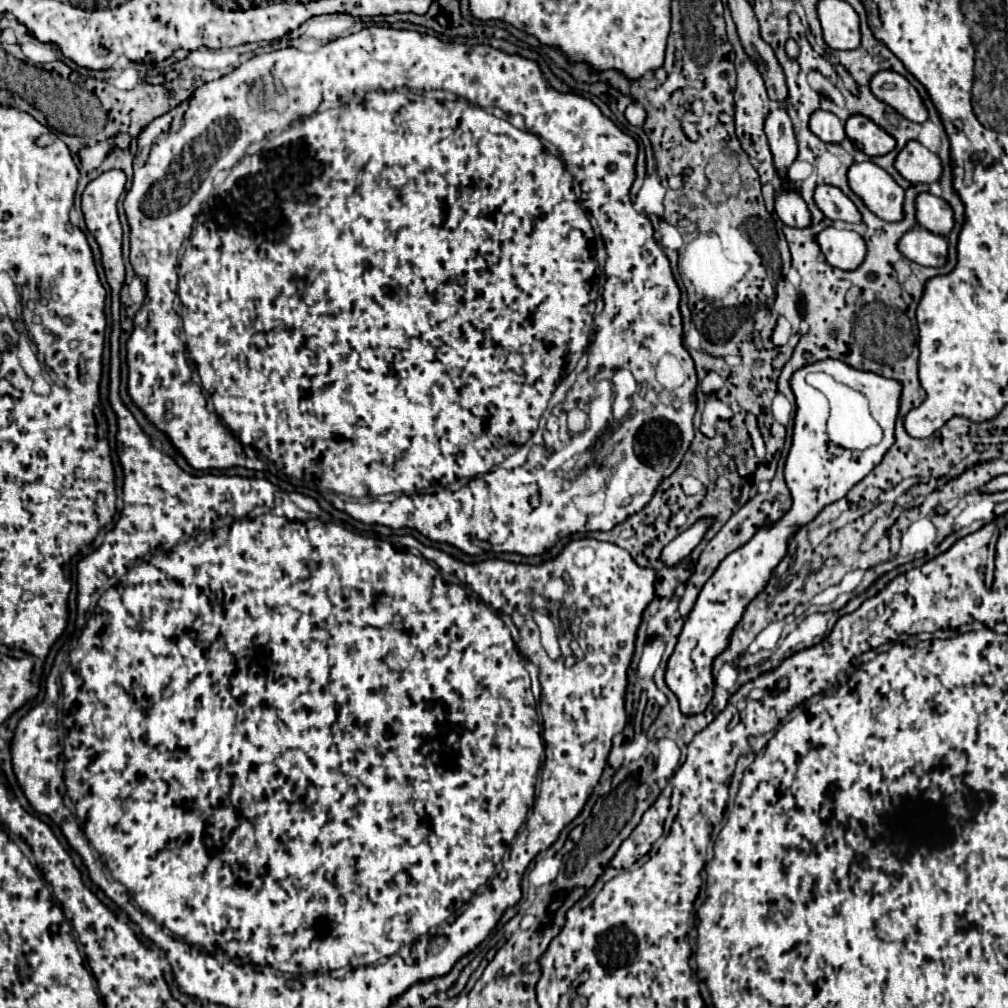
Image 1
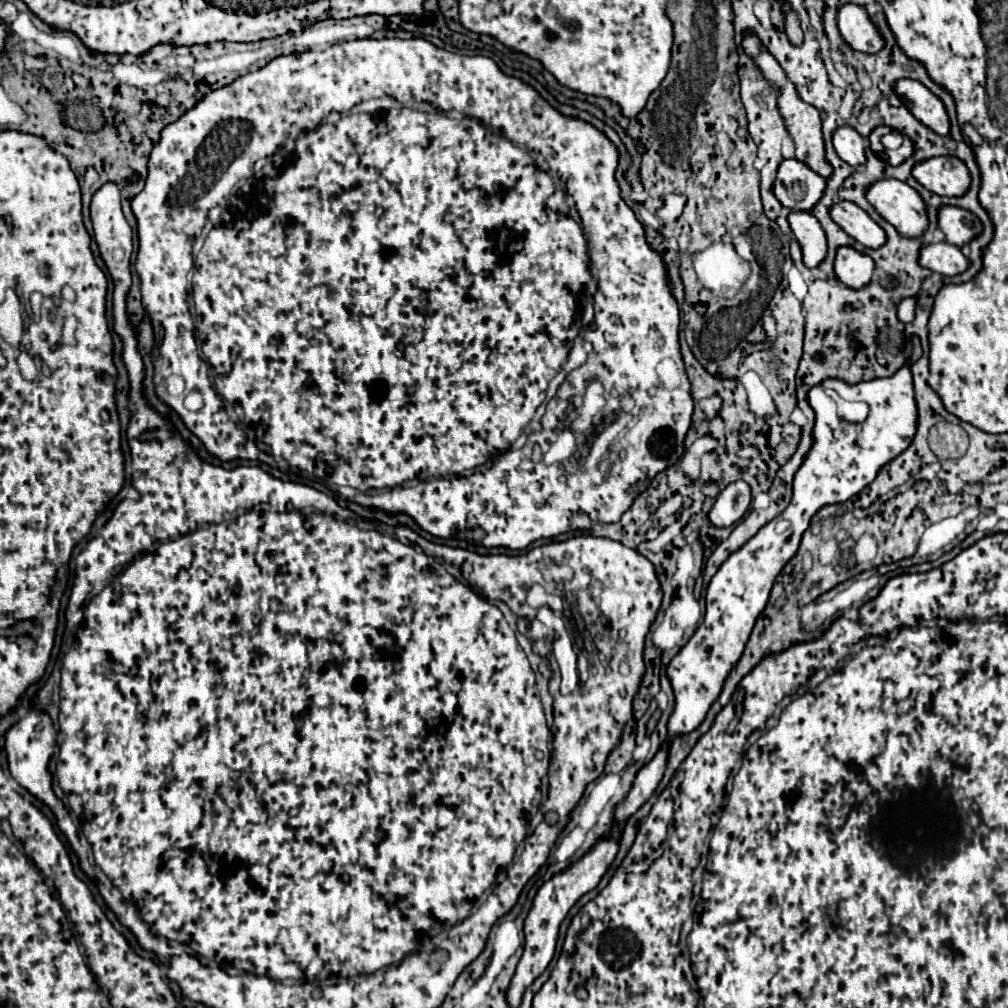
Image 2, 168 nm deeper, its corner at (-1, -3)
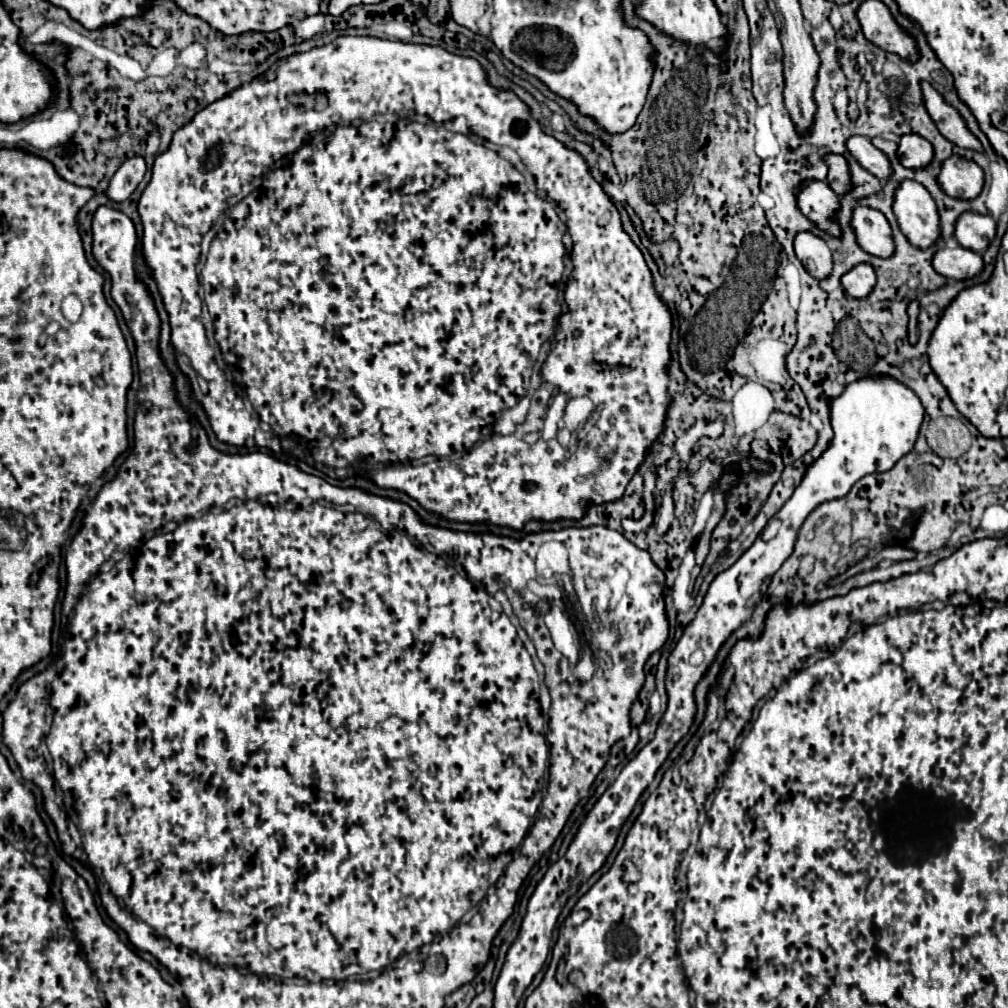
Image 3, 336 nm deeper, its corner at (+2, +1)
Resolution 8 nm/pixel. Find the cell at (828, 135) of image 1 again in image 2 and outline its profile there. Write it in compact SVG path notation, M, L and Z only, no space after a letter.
M839 127L835 133L833 133L833 145L839 153L839 157L853 165L853 167L859 167L859 165L865 165L865 147L867 147L867 139L861 137L855 129L851 127Z

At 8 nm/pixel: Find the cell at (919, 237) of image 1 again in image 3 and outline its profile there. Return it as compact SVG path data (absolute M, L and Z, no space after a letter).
M942 247L934 253L932 267L948 279L968 279L982 271L984 261L978 253L964 247Z

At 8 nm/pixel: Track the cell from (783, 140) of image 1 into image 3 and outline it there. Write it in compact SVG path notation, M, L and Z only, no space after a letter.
M804 179L796 193L796 203L798 209L810 221L820 225L820 229L824 229L834 237L840 237L840 229L832 221L832 213L836 211L838 205L838 195L828 187L828 183L816 179Z

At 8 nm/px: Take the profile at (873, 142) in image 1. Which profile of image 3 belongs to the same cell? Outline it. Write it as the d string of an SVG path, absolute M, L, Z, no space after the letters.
M902 135L898 141L898 159L904 167L924 167L932 161L932 145L920 135Z

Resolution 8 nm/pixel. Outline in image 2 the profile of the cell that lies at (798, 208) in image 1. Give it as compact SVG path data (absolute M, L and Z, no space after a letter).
M791 211L789 223L791 223L791 231L793 231L795 239L801 245L803 263L809 269L819 267L827 255L827 239L825 239L825 233L823 233L819 221L811 213Z

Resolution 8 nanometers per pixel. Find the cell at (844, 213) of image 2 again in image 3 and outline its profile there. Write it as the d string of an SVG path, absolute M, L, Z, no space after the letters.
M856 207L852 211L852 229L858 245L876 257L890 257L894 251L892 229L886 217L870 207Z

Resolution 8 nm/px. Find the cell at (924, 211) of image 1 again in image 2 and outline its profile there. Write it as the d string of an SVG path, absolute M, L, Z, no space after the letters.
M941 207L939 229L945 233L947 243L965 247L983 231L983 225L971 211L959 207Z

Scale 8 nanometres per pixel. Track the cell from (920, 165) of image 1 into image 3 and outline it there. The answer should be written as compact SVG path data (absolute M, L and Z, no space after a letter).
M952 155L942 163L936 181L948 197L974 199L982 191L984 173L974 161Z

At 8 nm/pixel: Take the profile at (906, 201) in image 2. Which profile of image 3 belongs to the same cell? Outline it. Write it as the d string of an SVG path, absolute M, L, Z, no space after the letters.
M900 181L894 189L894 215L908 241L920 249L926 249L940 237L938 209L932 195L924 185L916 181Z

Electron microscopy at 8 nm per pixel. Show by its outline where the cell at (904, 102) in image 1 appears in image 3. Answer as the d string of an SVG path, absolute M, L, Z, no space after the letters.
M922 81L920 89L924 95L924 105L928 109L928 115L936 123L938 131L958 147L982 151L980 141L966 129L960 113L956 113L956 109L950 103L946 103L946 99L930 83Z

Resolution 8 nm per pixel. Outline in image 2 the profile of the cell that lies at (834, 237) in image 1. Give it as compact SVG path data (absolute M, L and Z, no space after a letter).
M841 247L837 251L835 259L835 275L841 283L845 283L851 289L863 289L873 275L875 263L871 257L859 253L853 247Z

